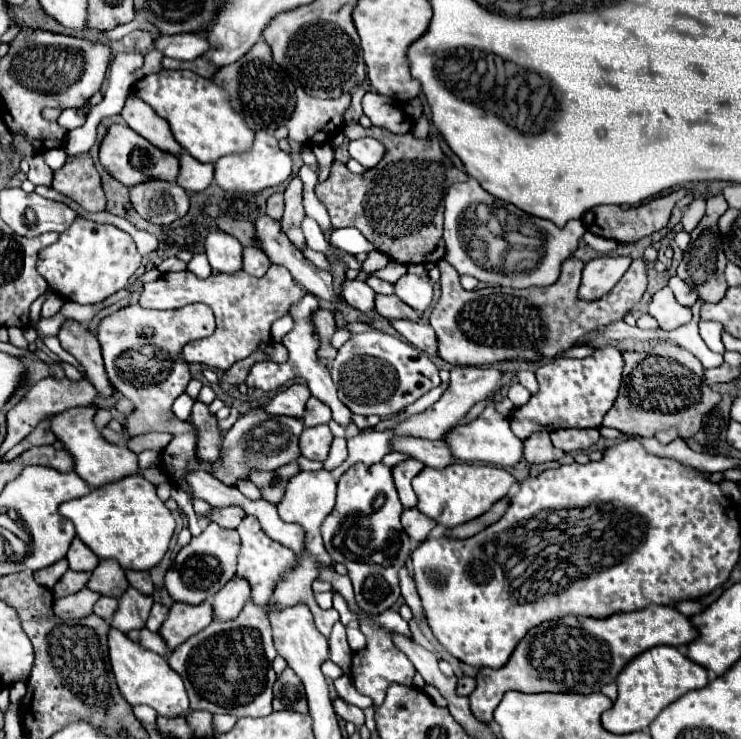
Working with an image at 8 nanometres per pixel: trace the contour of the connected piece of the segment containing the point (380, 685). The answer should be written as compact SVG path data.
M386 609L384 613L368 619L362 619L360 623L360 630L366 635L366 647L358 653L354 653L352 657L352 681L354 681L354 687L358 689L358 693L362 695L368 695L376 707L382 705L384 697L386 697L386 689L390 683L412 683L412 677L414 677L414 665L410 663L410 659L392 643L392 633L404 633L404 635L410 635L410 629L408 629L408 623L400 617L398 611L394 609Z

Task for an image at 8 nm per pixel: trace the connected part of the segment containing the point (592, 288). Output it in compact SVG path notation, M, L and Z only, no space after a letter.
M596 257L584 265L578 299L596 301L610 293L630 267L630 257Z

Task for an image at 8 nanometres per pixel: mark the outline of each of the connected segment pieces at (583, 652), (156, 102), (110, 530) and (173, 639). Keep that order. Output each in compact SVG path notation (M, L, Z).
M646 605L640 611L632 613L614 613L604 619L598 617L576 617L576 615L564 615L552 621L544 621L538 627L532 627L526 637L516 645L512 657L508 663L500 669L482 667L476 675L476 689L470 695L470 707L472 713L480 721L492 721L492 713L498 707L502 695L510 689L524 691L524 693L598 693L604 685L614 683L618 673L624 669L628 661L632 661L636 655L640 655L646 649L652 649L656 645L688 645L696 637L696 629L690 625L690 619L682 613L678 613L674 607L668 605Z
M162 69L158 73L142 77L132 93L146 101L160 117L164 117L176 141L198 161L216 163L224 155L246 153L254 143L254 131L230 109L226 93L218 89L210 79L204 79L192 71L168 71Z
M142 475L124 477L90 495L70 499L60 505L60 515L76 525L76 535L94 549L100 559L114 559L122 569L150 571L156 567L168 551L174 535L174 517L162 499L156 495L156 487Z
M174 603L170 607L170 613L168 613L168 617L162 623L158 633L166 641L168 649L174 651L186 639L190 639L192 635L196 635L202 629L206 629L210 625L210 621L212 621L210 603L202 603L202 605Z

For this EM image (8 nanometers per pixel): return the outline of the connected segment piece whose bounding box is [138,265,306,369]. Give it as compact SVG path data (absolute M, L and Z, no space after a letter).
M270 265L264 277L253 277L240 271L236 275L212 273L208 279L198 279L190 271L164 273L154 283L144 285L140 295L140 305L158 310L174 310L188 303L206 303L216 317L216 331L192 343L186 343L182 355L188 363L202 363L210 367L228 369L232 363L250 357L258 345L270 341L270 327L276 319L284 317L292 305L296 305L306 295L304 289L294 281L290 271L282 265Z

